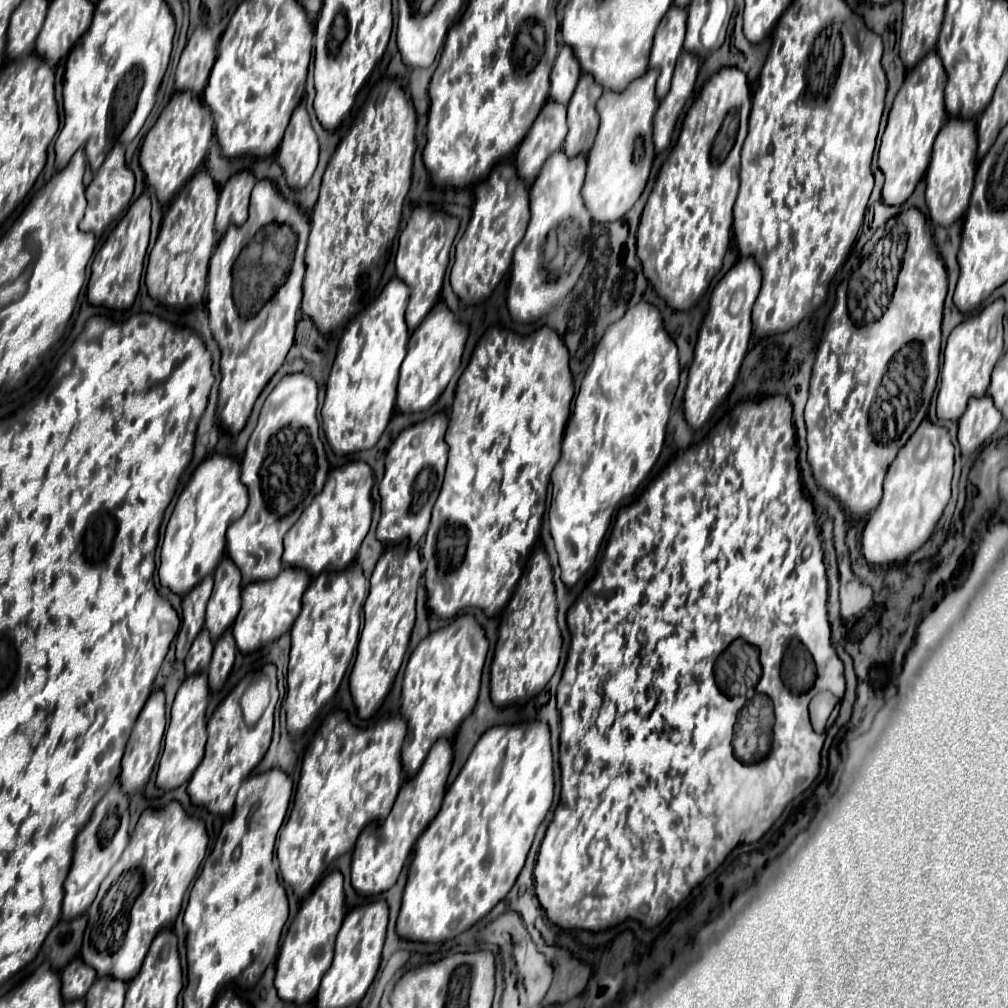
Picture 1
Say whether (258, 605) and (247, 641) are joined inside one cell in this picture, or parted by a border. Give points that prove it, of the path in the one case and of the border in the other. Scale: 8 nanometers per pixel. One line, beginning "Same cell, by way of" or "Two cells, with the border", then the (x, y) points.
Same cell, by way of (248, 623)

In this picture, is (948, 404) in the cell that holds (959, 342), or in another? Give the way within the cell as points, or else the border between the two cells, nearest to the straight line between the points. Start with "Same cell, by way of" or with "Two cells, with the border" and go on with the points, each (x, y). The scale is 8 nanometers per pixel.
Same cell, by way of (949, 382)

